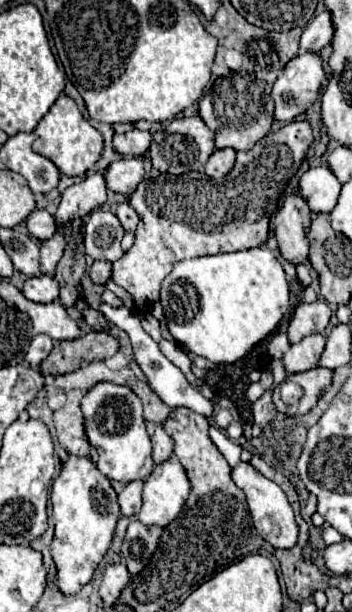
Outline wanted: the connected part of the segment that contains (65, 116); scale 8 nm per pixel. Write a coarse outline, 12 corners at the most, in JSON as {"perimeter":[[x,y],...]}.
{"perimeter":[[62,94],[36,126],[34,152],[70,178],[102,156],[102,134]]}

